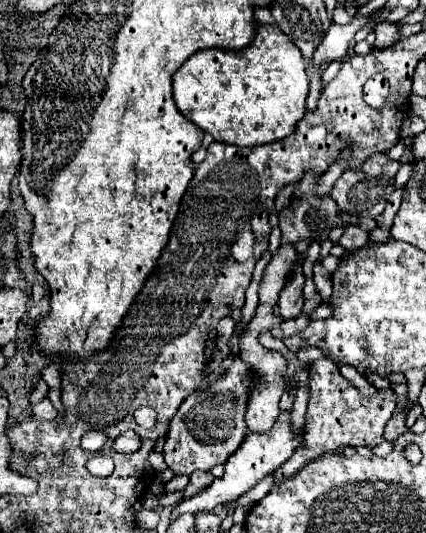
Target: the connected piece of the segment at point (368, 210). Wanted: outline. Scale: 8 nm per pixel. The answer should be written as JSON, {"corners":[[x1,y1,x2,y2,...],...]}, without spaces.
{"corners":[[379,153,379,155,369,157,357,171,353,171,353,173,345,171,341,175,341,179,337,179,337,183,333,185,333,191,331,191,331,197,337,203,339,211,343,211,343,213,355,211,355,213,361,213,363,217,373,217,373,219,377,215,381,215,389,195,393,193,393,177,399,167,401,167,399,161,389,161,385,153]]}

